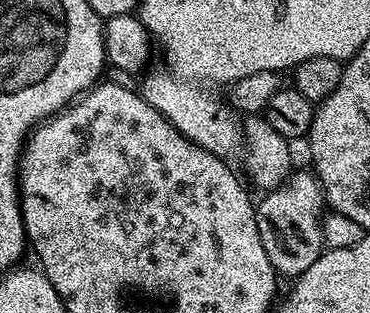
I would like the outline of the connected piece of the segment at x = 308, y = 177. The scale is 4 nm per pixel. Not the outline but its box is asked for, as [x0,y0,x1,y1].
[255,171,326,279]

